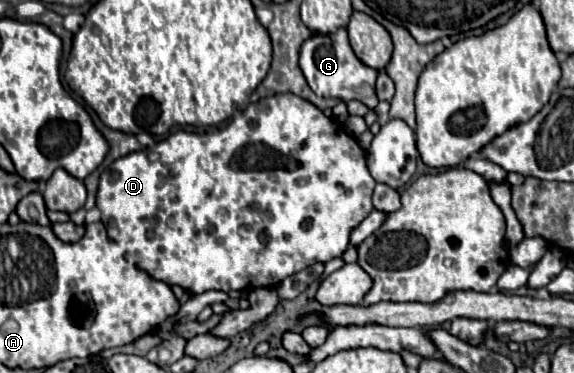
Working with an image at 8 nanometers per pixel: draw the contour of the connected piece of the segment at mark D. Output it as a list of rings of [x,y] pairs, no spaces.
[[[284,92],[274,94],[268,98],[260,98],[258,102],[250,104],[246,110],[234,114],[230,120],[230,126],[220,126],[214,132],[206,134],[192,134],[192,132],[176,132],[170,134],[166,140],[158,142],[150,150],[132,152],[124,158],[118,158],[100,178],[98,186],[98,198],[96,206],[102,212],[102,224],[106,224],[108,236],[124,248],[126,256],[134,260],[144,272],[148,272],[152,278],[162,280],[170,286],[178,284],[194,294],[202,294],[206,290],[240,290],[246,292],[260,286],[278,286],[284,278],[292,276],[294,272],[308,268],[314,262],[328,262],[332,258],[342,256],[346,246],[350,244],[350,232],[374,210],[372,206],[372,190],[376,186],[376,180],[370,176],[366,168],[366,152],[360,148],[360,144],[344,130],[342,124],[328,118],[322,110],[318,110],[308,100]]]

